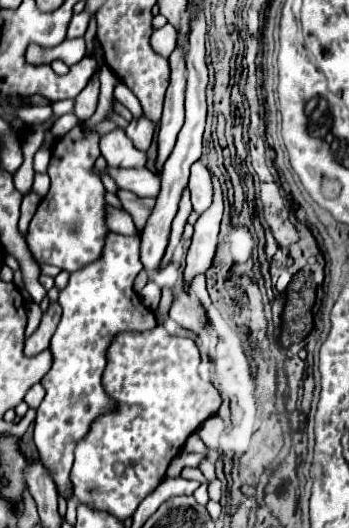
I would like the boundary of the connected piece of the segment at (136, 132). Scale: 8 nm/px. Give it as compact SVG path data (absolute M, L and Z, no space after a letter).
M139 116L139 118L133 118L127 126L127 136L133 140L133 144L139 148L139 150L147 150L153 142L153 136L155 136L155 124L147 118L147 116Z

